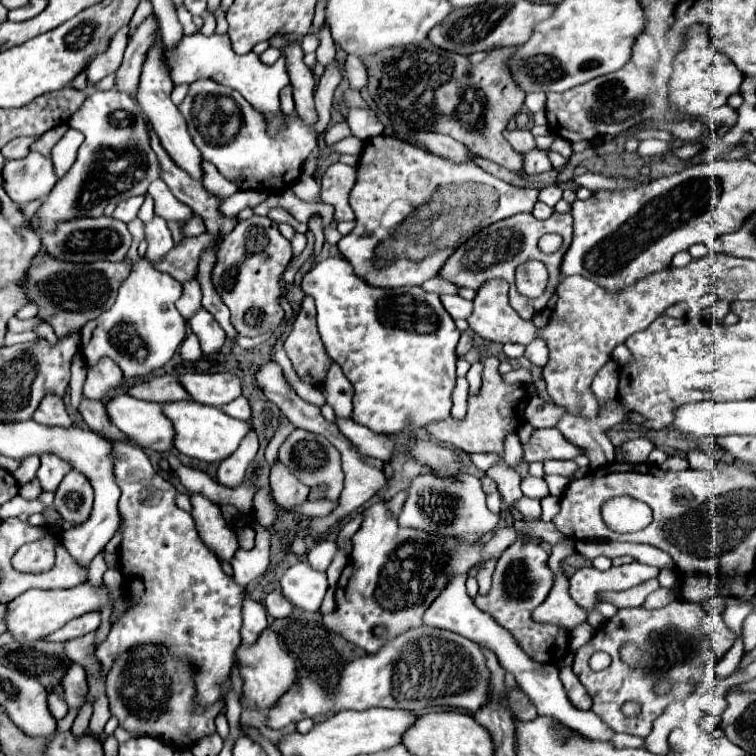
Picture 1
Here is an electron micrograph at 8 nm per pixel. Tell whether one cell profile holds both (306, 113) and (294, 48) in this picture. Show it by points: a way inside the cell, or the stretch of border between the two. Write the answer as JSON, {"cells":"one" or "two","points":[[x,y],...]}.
{"cells":"one","points":[[302,81]]}

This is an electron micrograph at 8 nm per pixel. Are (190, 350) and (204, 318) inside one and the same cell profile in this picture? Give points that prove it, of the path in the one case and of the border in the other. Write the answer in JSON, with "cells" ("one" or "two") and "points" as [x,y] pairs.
{"cells":"two","points":[[189,331],[196,334],[196,336],[198,336],[198,338],[200,339],[200,344],[202,346],[202,352],[204,353],[204,355]]}

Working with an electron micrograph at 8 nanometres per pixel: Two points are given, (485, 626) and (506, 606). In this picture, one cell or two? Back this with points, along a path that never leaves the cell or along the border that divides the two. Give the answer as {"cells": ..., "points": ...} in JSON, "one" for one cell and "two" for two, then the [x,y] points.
{"cells":"two","points":[[474,599],[476,606],[485,613],[490,614],[502,628],[505,628],[517,642],[517,645],[533,661],[557,665]]}

